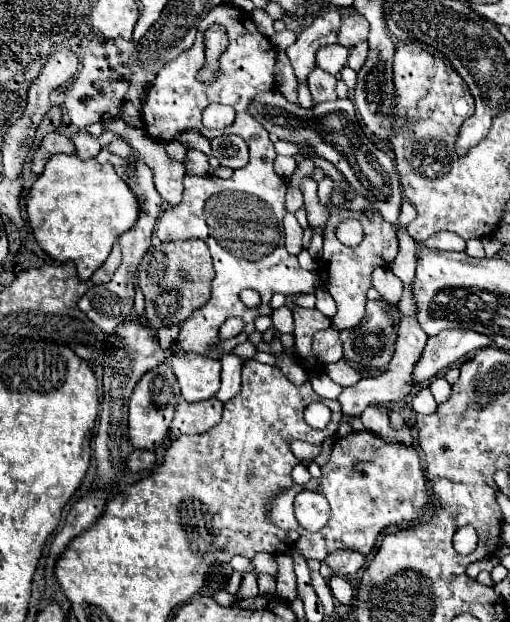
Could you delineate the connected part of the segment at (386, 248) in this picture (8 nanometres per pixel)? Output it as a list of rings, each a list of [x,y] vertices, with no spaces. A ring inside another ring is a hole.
[[[337,211],[329,217],[327,229],[325,229],[325,239],[323,239],[323,255],[321,255],[321,281],[325,289],[331,293],[331,297],[337,303],[337,315],[331,319],[333,329],[351,329],[355,327],[363,315],[365,315],[365,303],[367,303],[367,289],[371,287],[371,271],[381,265],[389,265],[397,255],[397,235],[393,231],[393,225],[389,225],[385,219],[375,215],[373,219],[367,219],[363,213],[355,211]],[[345,219],[357,219],[363,225],[363,241],[357,247],[345,247],[341,241],[335,237],[335,229],[341,221]]]

